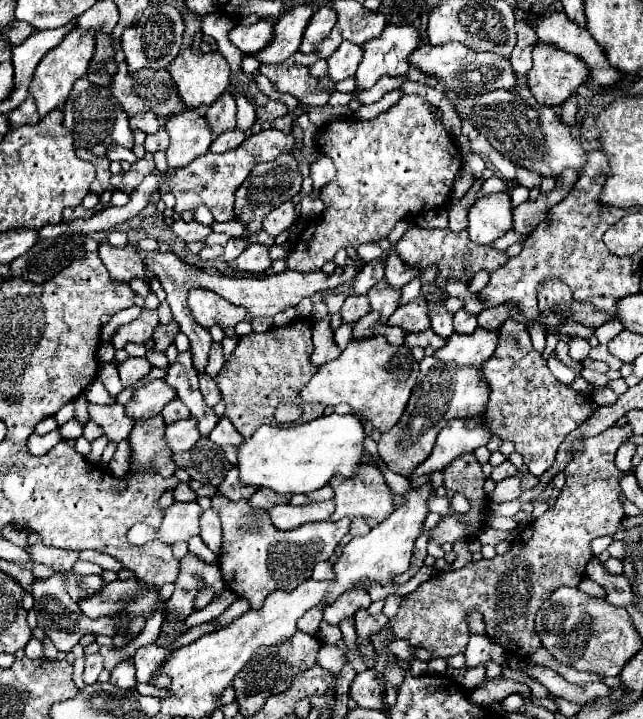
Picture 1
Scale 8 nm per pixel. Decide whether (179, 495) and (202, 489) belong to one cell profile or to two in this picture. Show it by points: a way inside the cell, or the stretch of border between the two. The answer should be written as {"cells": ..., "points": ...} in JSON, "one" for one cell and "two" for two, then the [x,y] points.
{"cells":"two","points":[[189,483],[189,486],[192,488],[192,491],[196,492],[197,497]]}

